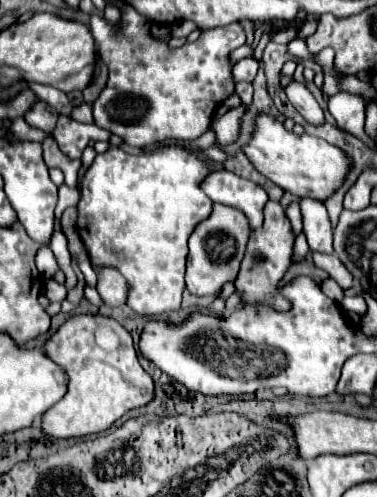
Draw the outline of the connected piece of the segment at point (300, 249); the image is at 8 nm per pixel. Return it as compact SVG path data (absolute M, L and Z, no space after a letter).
M303 233L297 235L297 241L295 241L295 261L303 261L303 257L309 253L309 245L307 245L307 239Z

